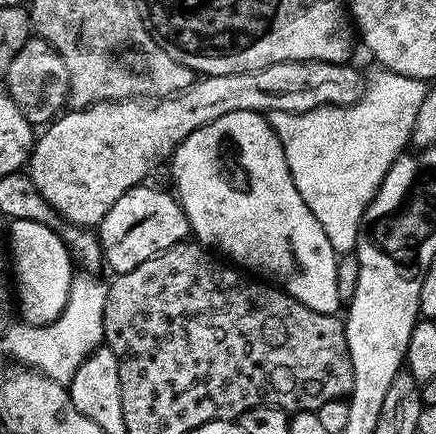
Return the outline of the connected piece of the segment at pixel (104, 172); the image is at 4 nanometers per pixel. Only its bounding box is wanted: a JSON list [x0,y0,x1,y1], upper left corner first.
[28,60,366,228]

